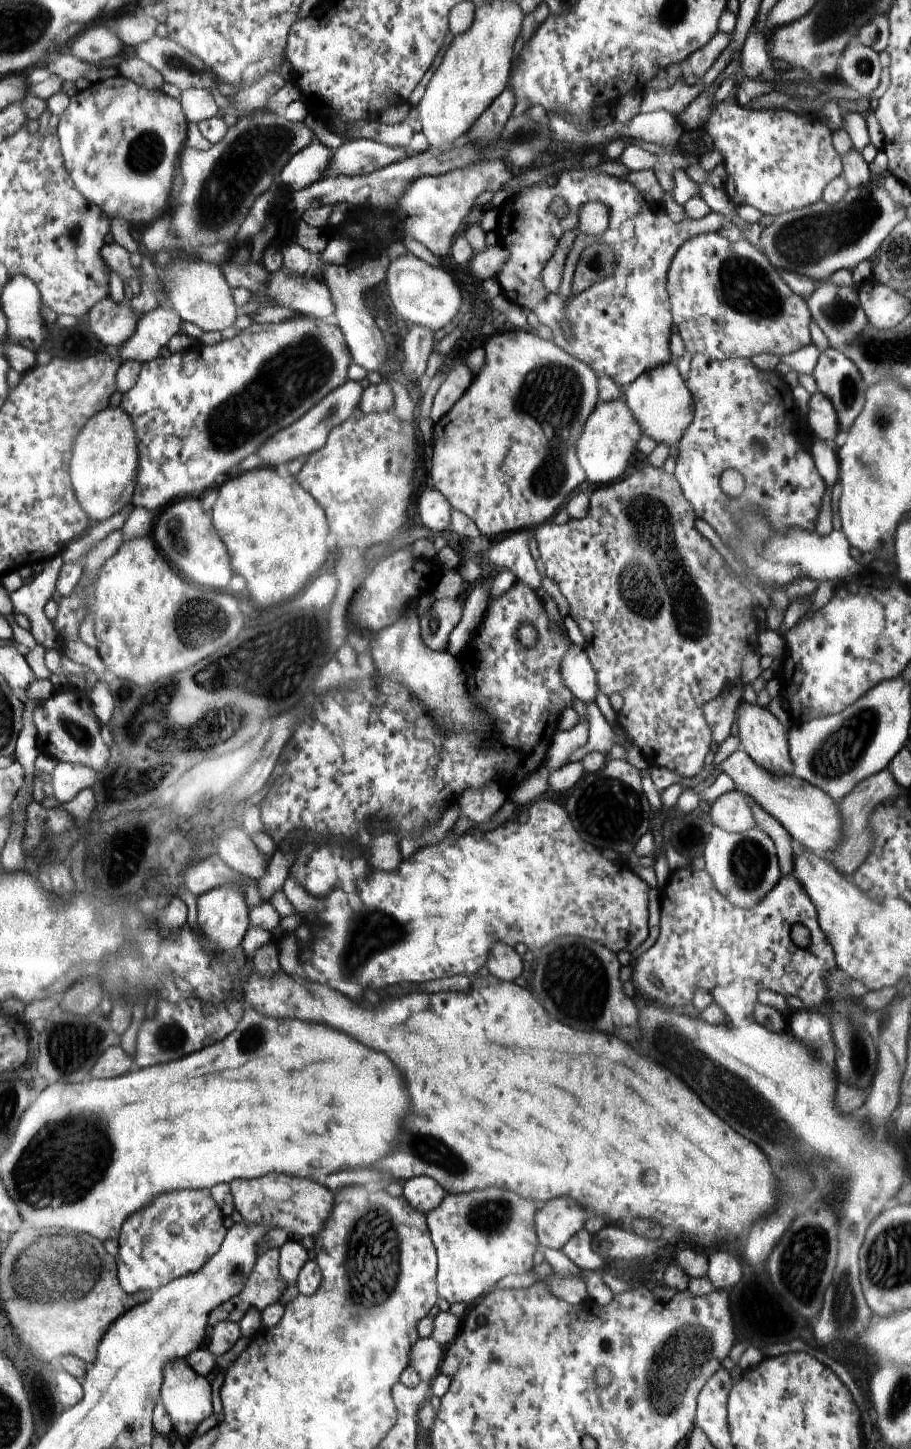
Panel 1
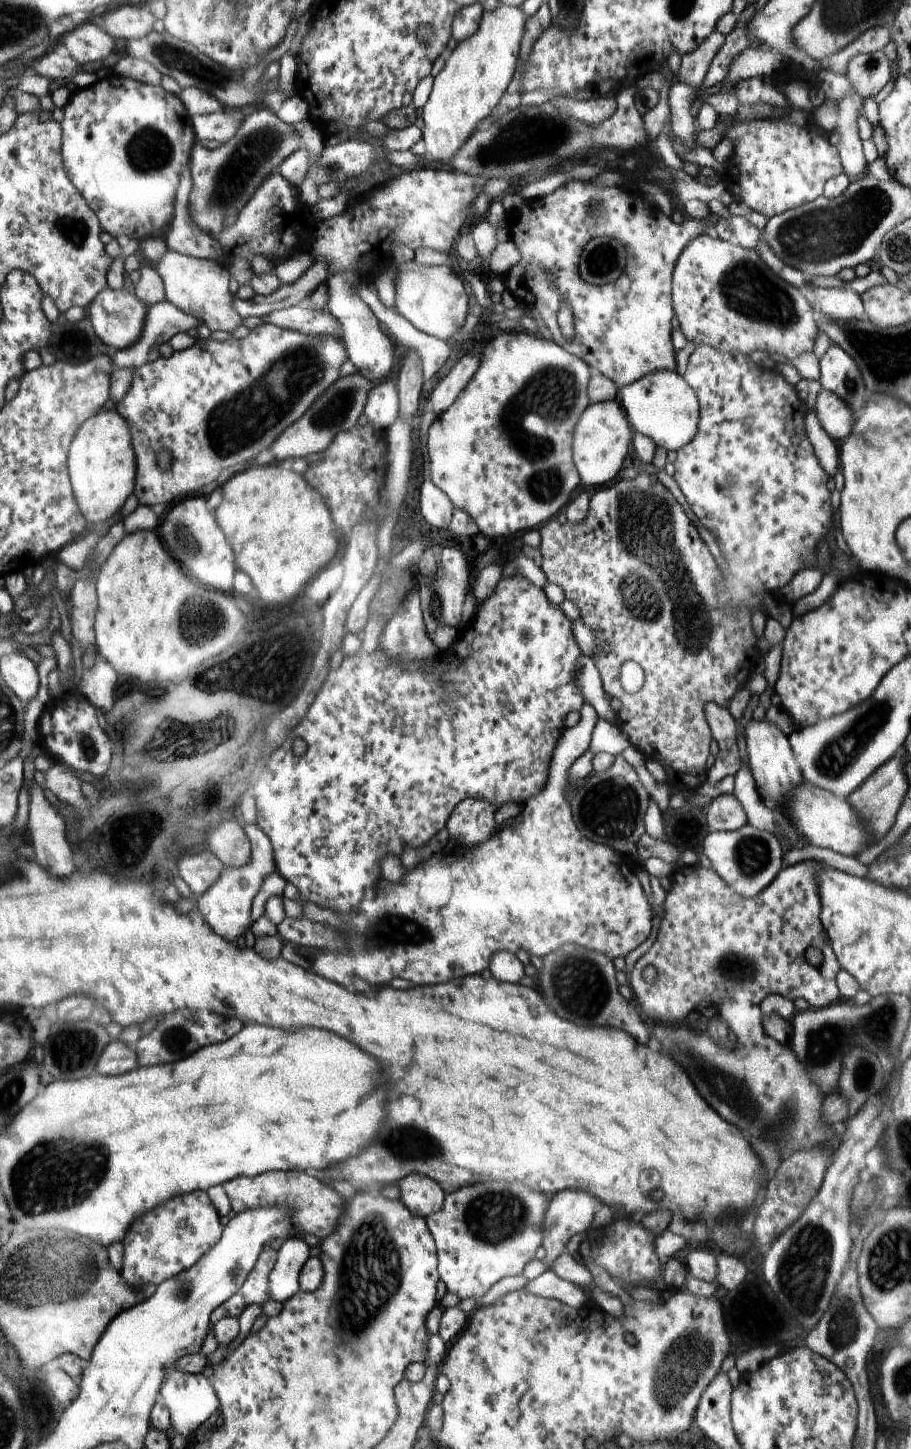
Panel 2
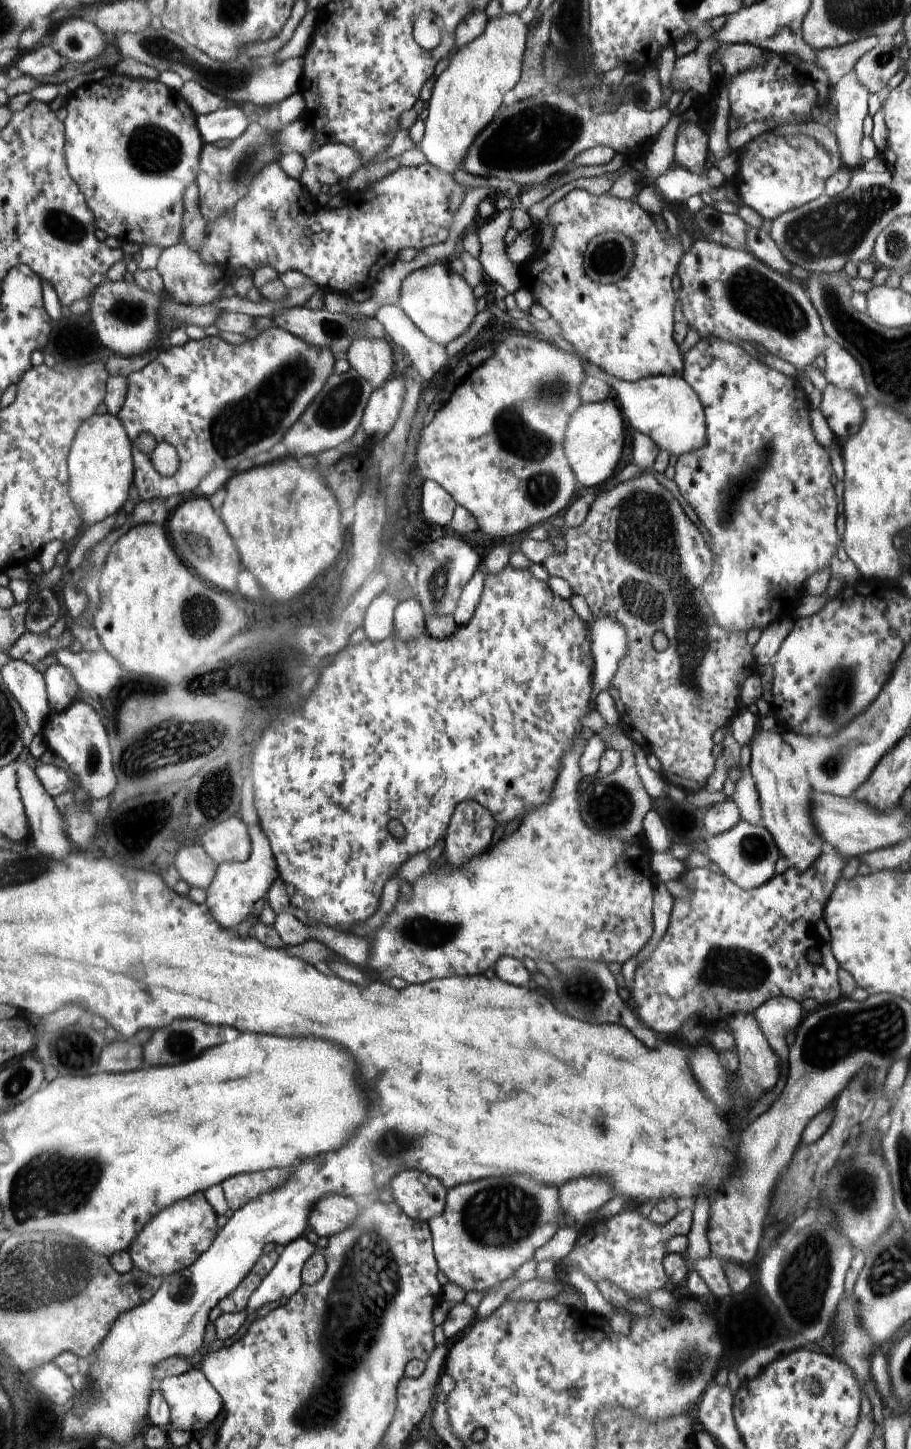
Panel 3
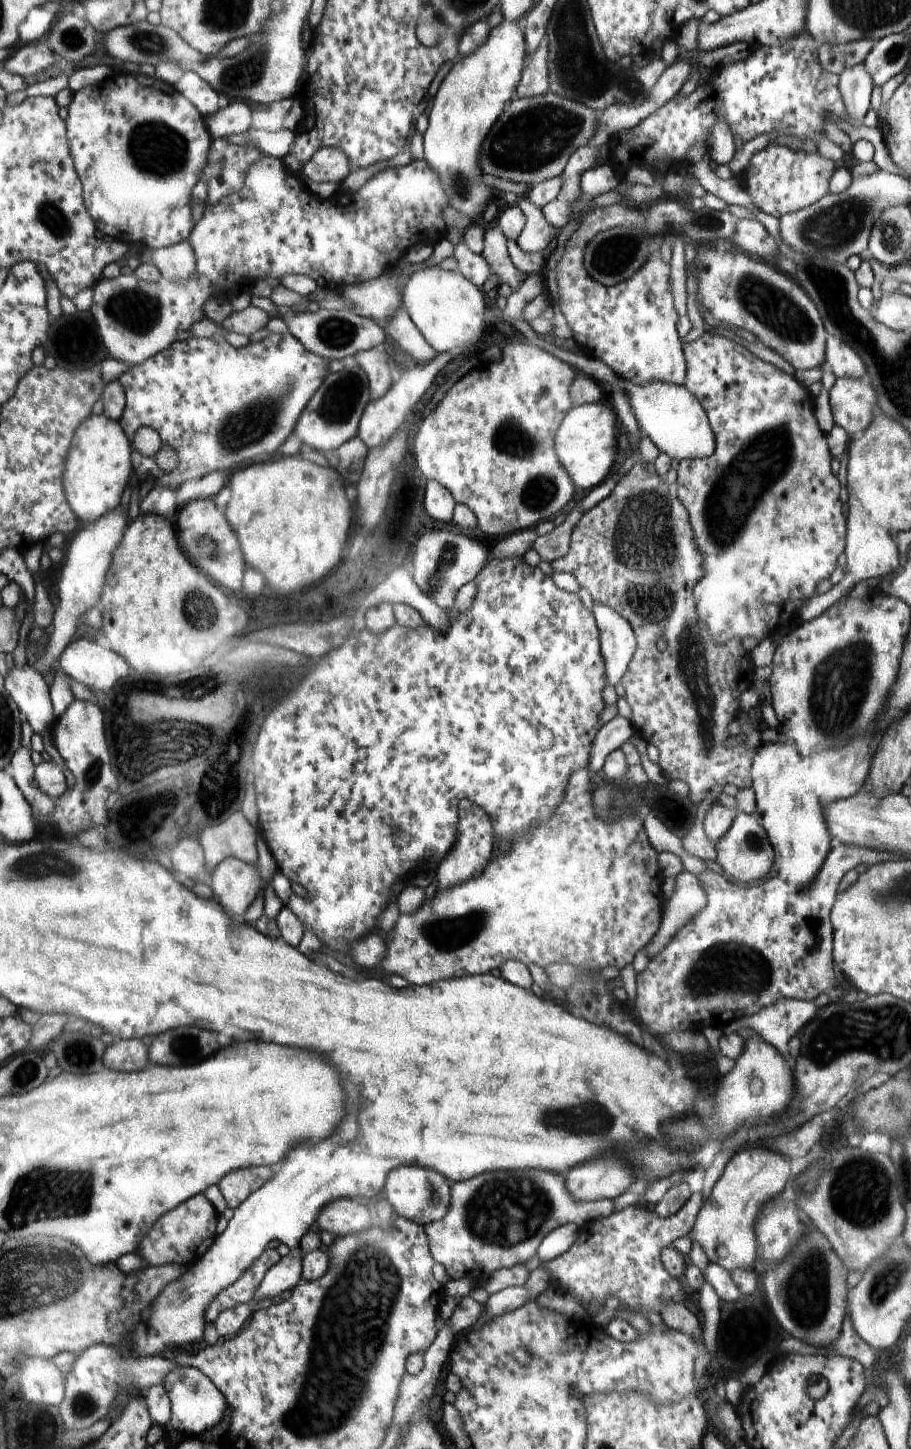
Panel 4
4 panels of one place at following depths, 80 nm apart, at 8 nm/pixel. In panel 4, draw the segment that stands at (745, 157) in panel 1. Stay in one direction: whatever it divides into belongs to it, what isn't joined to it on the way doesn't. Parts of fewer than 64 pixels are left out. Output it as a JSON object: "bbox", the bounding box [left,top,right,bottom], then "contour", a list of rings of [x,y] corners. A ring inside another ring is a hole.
{"bbox":[744,142,835,219],"contour":[[[773,142],[752,156],[744,173],[745,190],[750,194],[752,204],[758,210],[778,219],[798,212],[826,196],[830,190],[831,179],[835,175],[834,161],[822,158],[819,152],[791,150]]]}

